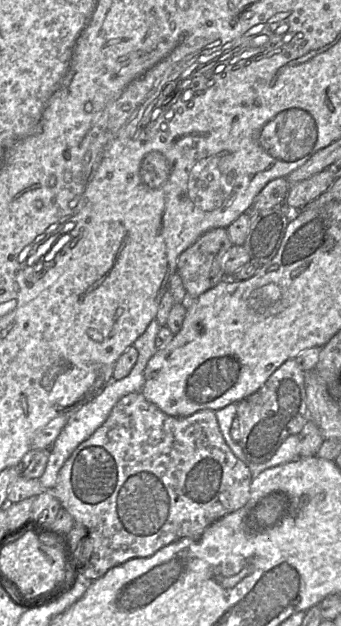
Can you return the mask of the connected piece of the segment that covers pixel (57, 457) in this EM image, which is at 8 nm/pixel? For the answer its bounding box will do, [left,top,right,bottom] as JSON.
[39,319,161,490]

